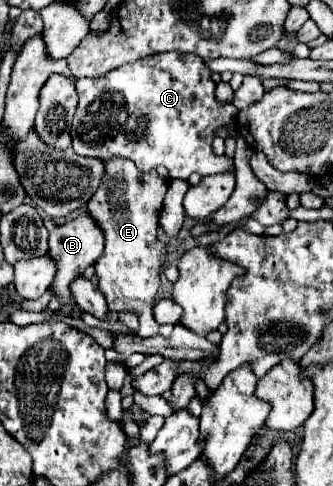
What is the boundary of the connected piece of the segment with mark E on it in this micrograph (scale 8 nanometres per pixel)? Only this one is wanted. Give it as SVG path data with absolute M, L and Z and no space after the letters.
M112 157L104 161L102 185L88 201L88 215L102 229L106 245L102 257L94 261L98 275L98 289L104 293L110 311L134 311L140 319L136 335L152 337L158 333L152 307L160 287L160 273L166 263L166 245L156 239L158 215L168 191L168 181L156 171L142 173L132 161L124 157Z

